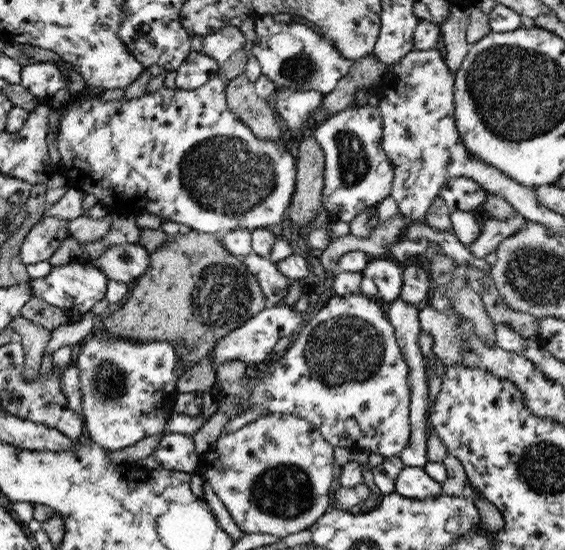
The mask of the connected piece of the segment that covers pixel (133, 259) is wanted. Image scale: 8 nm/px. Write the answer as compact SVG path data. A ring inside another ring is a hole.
M137 243L111 245L99 254L99 258L88 263L99 269L108 280L113 279L117 283L127 285L147 268L149 253Z

